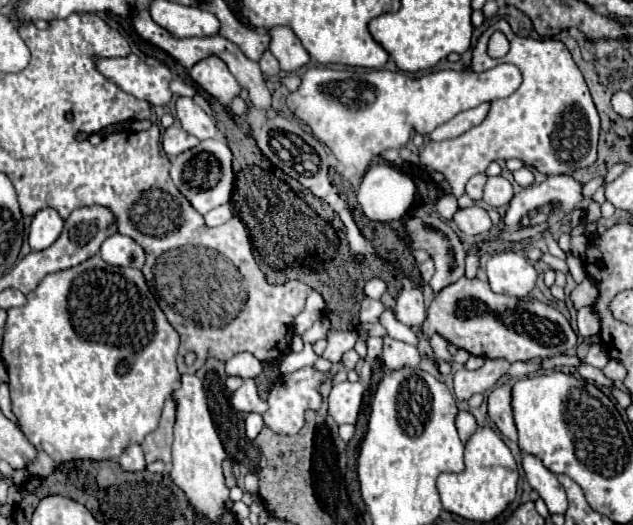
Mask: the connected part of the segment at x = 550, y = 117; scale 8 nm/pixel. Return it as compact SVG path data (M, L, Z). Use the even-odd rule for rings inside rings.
M498 19L478 37L472 51L472 69L486 71L500 63L516 65L522 73L522 85L510 97L492 101L484 123L454 139L440 143L428 141L418 153L420 165L426 171L442 173L456 197L464 195L466 181L476 173L484 173L492 161L516 157L546 175L570 173L596 161L600 117L568 47L558 39L520 37L512 31L506 19ZM494 31L502 31L510 39L510 51L502 59L492 59L486 53L488 39Z

